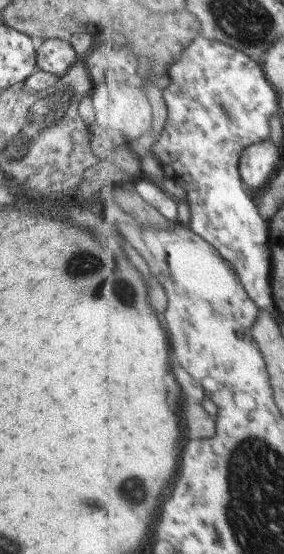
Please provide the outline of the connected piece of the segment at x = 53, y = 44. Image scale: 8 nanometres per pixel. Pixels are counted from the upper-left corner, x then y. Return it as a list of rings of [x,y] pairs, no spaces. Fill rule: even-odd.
[[[54,36],[36,42],[35,53],[36,68],[59,78],[82,54],[82,45],[78,42],[60,40],[58,36]]]

